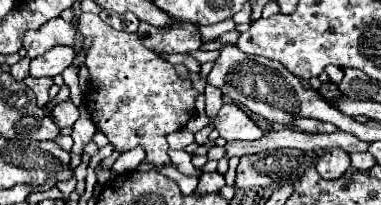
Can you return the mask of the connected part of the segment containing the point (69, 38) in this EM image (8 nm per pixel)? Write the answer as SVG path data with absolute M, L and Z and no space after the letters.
M55 18L49 20L47 24L43 24L37 32L27 32L25 36L25 50L29 54L29 58L37 58L41 54L45 54L47 50L51 50L53 46L73 46L75 44L75 26L65 22L63 18Z

